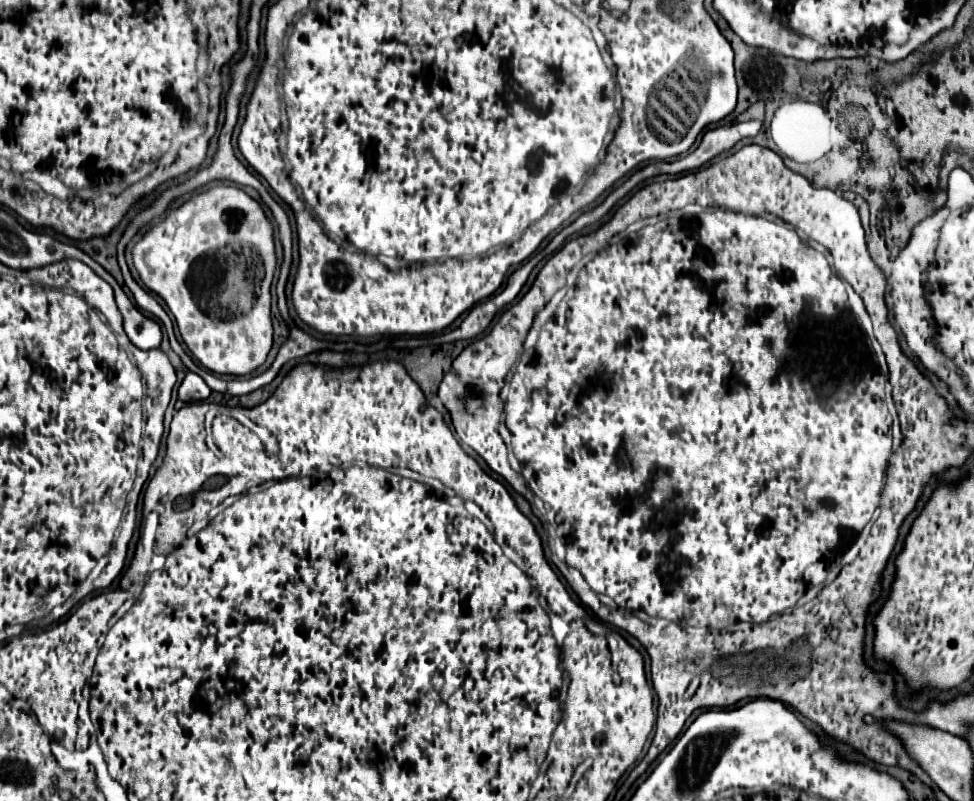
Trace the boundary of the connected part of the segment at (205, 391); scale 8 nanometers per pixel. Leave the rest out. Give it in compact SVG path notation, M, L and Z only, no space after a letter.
M186 373L178 389L178 397L182 401L202 401L202 399L208 399L208 395L210 395L210 389L206 387L204 379L196 373Z

